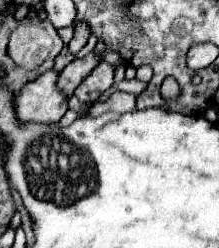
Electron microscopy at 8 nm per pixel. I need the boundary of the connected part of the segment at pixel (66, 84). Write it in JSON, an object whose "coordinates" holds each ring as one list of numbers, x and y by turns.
{"coordinates":[[91,52,87,54,85,58,77,58,73,60,59,76,59,88,67,94,67,96,73,96,73,90,85,80,87,74,91,74,91,70,95,70,95,66,99,64,99,58]]}

